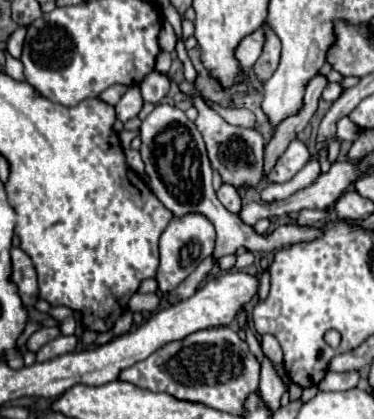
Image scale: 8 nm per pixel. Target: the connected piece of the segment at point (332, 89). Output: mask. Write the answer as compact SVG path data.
M328 83L328 85L326 85L326 89L322 91L322 99L324 99L324 101L334 103L342 93L344 93L342 83Z

